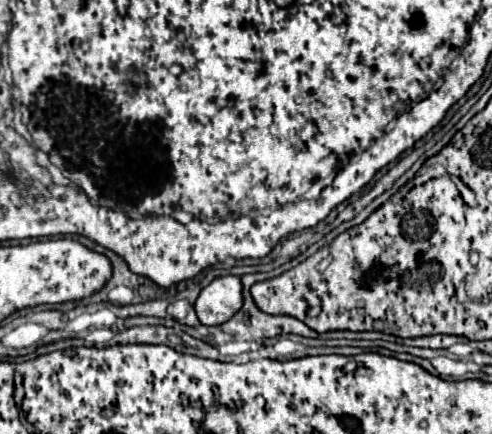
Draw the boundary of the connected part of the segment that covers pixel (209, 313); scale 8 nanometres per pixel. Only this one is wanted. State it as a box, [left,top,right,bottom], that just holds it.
[194,276,242,326]

